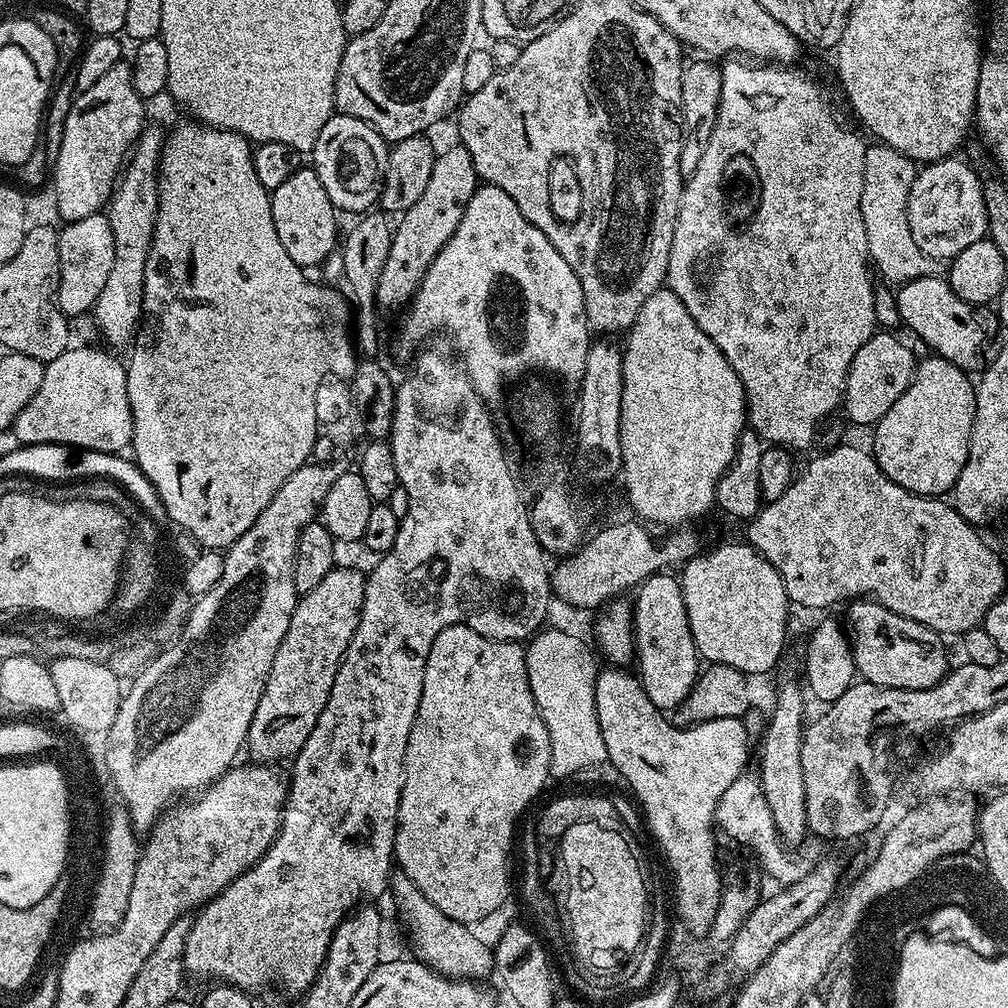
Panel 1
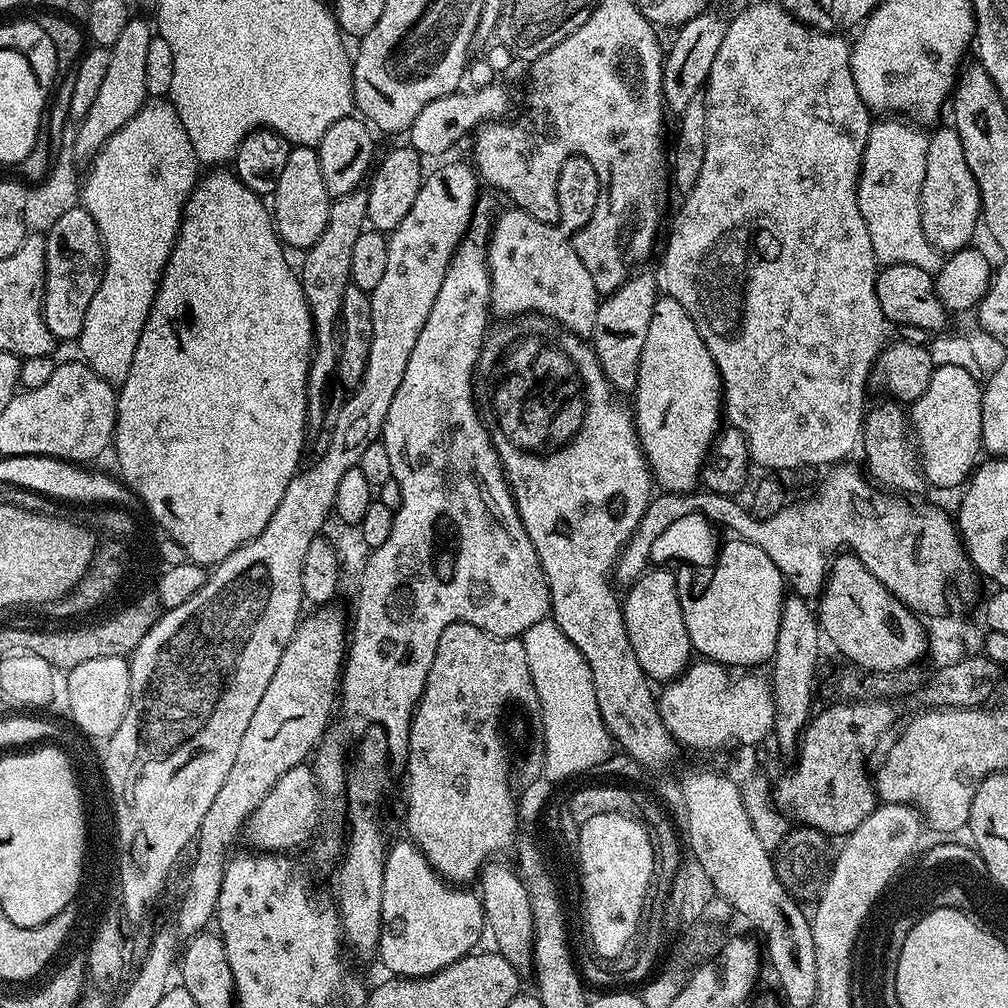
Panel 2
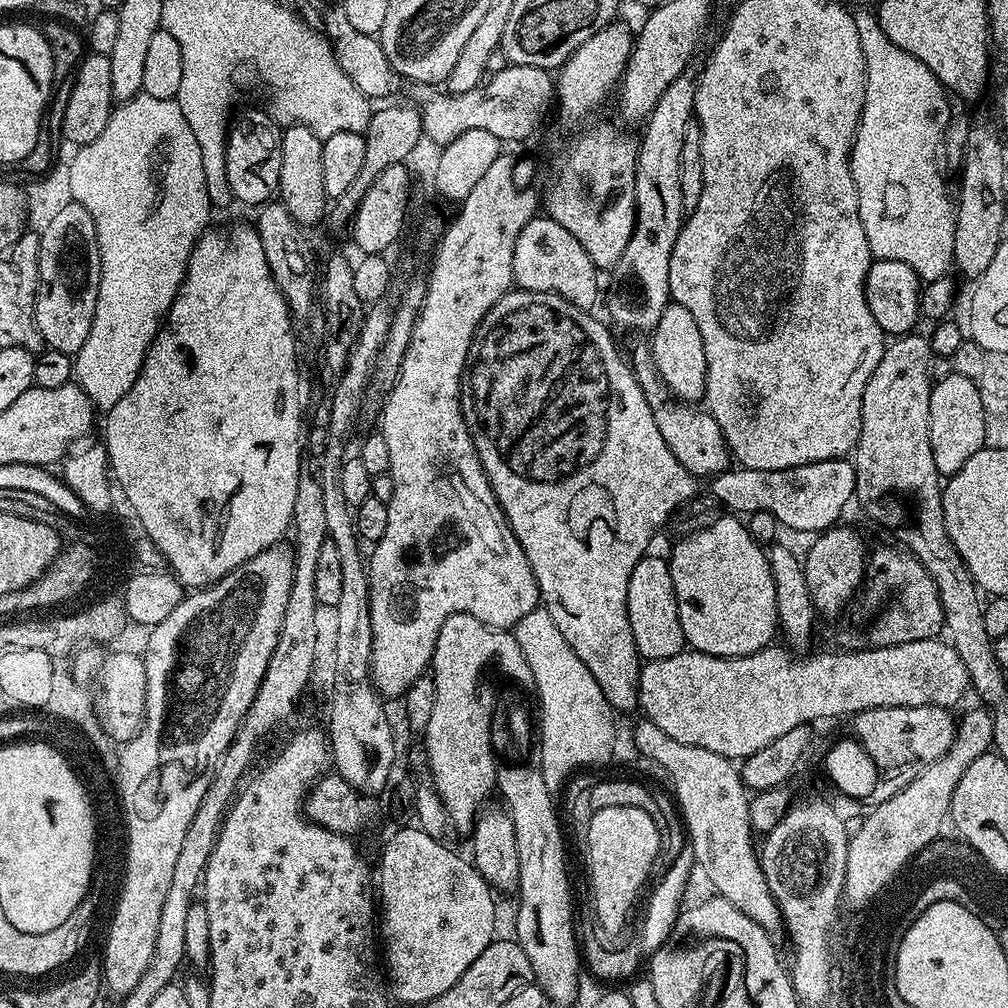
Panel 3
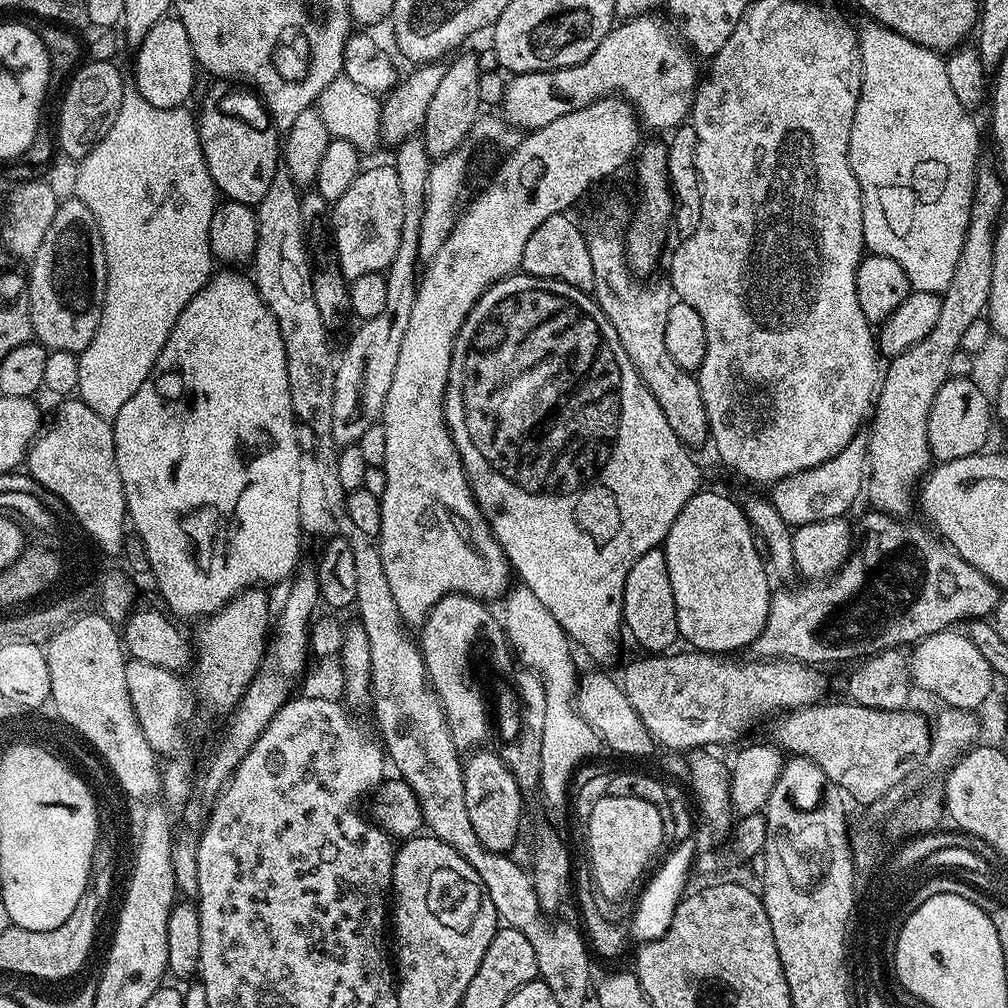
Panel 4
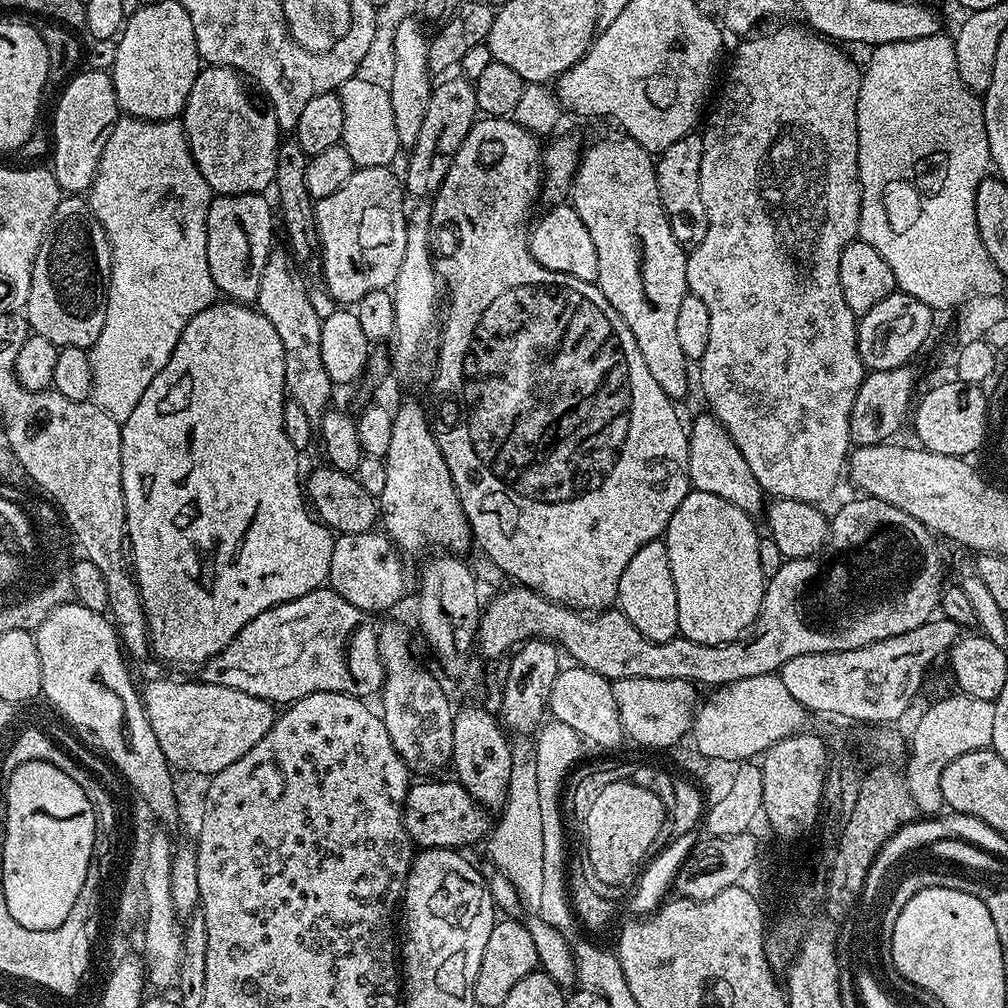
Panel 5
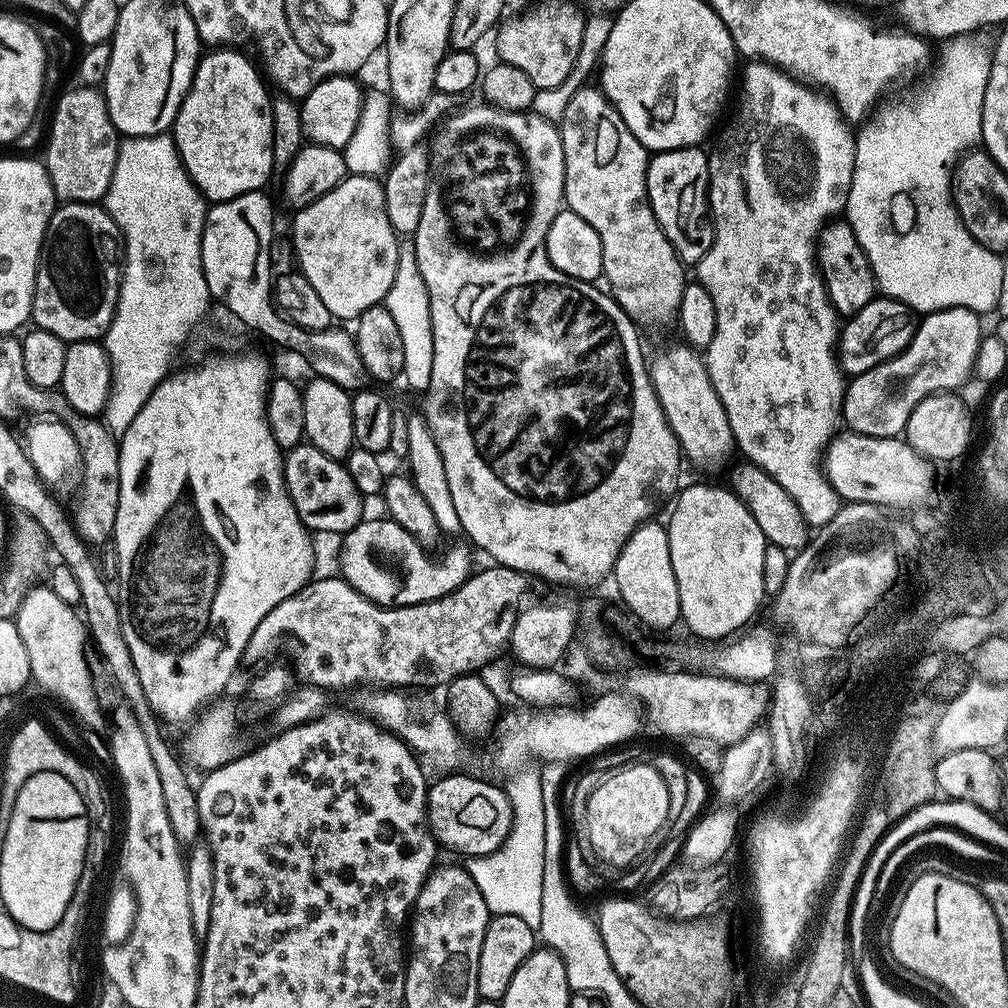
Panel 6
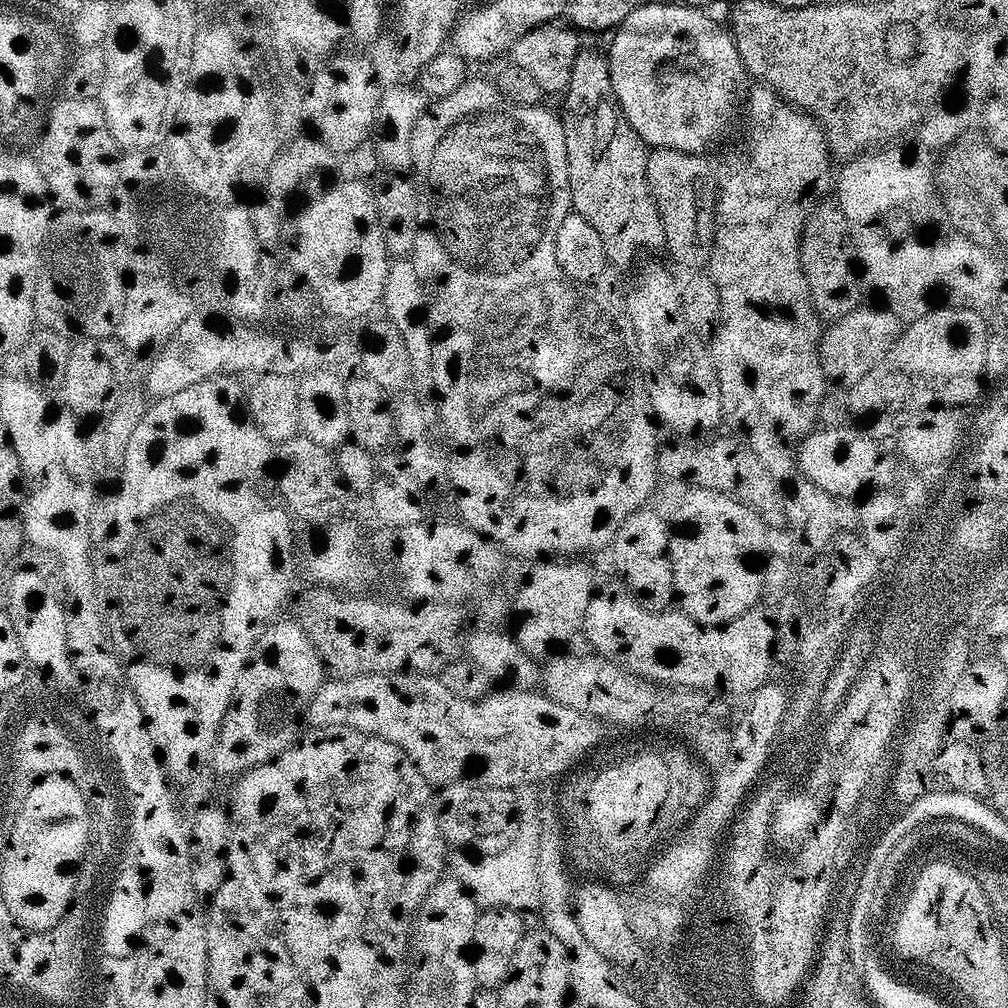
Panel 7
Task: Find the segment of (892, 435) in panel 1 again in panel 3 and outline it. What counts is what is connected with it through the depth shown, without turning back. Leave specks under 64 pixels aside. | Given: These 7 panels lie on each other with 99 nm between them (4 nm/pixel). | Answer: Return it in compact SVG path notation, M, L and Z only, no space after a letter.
M953 374L937 379L930 394L930 446L941 477L953 476L984 445L984 414L977 381Z

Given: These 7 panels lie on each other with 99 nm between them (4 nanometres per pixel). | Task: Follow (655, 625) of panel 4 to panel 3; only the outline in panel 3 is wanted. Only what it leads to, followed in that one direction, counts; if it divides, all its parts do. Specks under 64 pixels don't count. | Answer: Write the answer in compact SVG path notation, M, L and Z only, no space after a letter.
M644 555L638 566L634 566L634 574L630 574L628 583L630 630L634 630L634 646L645 661L670 658L686 648L682 622L678 618L674 582L670 578L667 559L663 555L652 555Z

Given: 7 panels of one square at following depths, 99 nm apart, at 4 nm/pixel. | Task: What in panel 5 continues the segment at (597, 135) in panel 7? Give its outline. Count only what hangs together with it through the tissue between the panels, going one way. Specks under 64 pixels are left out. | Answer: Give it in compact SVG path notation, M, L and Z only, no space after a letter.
M616 132L583 149L582 159L576 166L576 176L572 180L570 203L576 209L578 218L582 218L594 242L594 251L598 254L596 287L602 290L606 302L618 310L622 322L630 326L630 334L634 334L634 342L638 342L638 350L654 382L662 386L673 402L680 402L688 392L690 368L690 361L682 354L682 346L678 342L678 310L682 307L682 298L689 295L686 282L688 252L674 238L668 216L660 205L653 157L641 144L634 142L634 138Z

